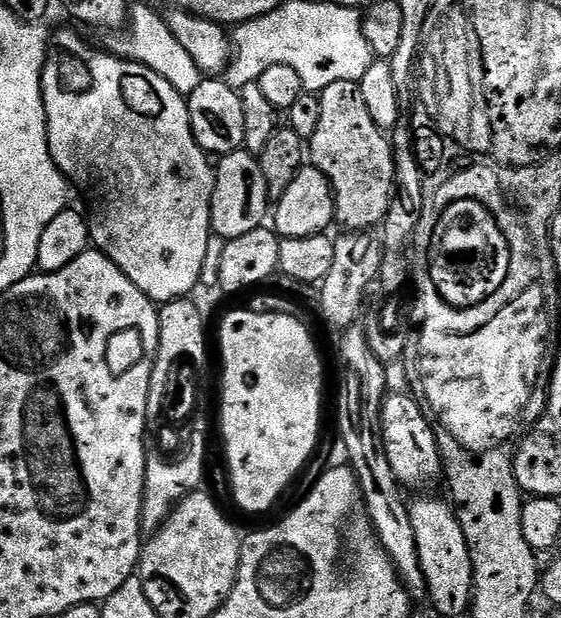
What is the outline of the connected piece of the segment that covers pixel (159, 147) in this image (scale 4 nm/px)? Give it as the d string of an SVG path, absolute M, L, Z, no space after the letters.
M58 30L54 34L54 39L50 42L50 54L45 55L46 67L42 70L42 99L44 100L44 108L46 109L46 143L50 149L52 160L57 164L58 171L66 175L71 183L79 182L82 186L90 186L93 182L107 182L110 185L110 191L106 194L106 226L91 225L90 237L93 245L101 250L107 258L117 264L120 272L124 272L124 276L128 276L128 280L132 280L132 284L136 284L136 288L140 288L140 292L144 292L150 301L155 304L165 304L174 302L178 298L185 298L193 295L194 289L199 289L202 281L202 269L204 268L204 256L208 253L208 240L212 236L210 229L210 209L212 208L212 192L214 191L214 176L216 173L215 167L212 165L211 159L208 157L205 150L198 145L198 141L194 138L194 133L190 127L190 107L187 99L180 92L176 92L176 88L172 88L172 84L168 84L168 80L164 80L164 76L160 76L156 72L152 72L152 68L141 66L139 62L133 60L123 60L121 57L115 56L113 53L105 54L102 50L93 50L80 35L74 30Z

